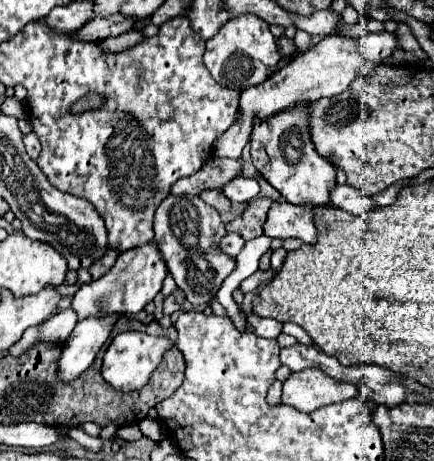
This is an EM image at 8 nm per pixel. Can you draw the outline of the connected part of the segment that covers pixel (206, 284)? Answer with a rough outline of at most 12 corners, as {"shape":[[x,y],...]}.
{"shape":[[167,195],[155,243],[177,287],[163,313],[205,307],[235,259],[199,195]]}

